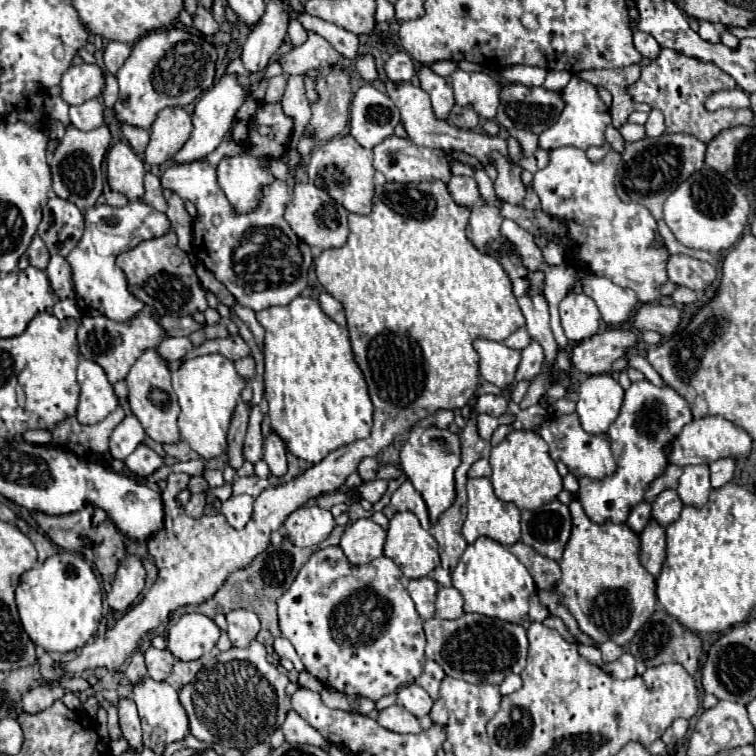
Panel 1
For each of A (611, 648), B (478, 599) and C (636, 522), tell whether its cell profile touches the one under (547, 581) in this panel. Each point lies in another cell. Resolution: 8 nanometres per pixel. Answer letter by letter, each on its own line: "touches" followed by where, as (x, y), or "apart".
A: apart
B: touches (523, 564)
C: apart

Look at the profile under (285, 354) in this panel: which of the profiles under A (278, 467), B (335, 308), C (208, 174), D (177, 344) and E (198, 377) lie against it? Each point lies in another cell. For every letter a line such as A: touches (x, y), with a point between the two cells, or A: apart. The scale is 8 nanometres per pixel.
A: touches (282, 439)
B: touches (328, 315)
C: touches (280, 305)
D: apart
E: apart

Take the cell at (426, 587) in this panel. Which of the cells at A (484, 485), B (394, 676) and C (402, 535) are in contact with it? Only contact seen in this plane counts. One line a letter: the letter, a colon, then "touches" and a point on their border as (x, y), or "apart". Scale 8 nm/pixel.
A: apart
B: touches (413, 601)
C: touches (420, 577)

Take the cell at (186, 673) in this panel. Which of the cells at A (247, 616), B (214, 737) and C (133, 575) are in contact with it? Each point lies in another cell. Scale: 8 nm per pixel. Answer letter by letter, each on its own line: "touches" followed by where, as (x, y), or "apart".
A: apart
B: touches (191, 679)
C: apart

